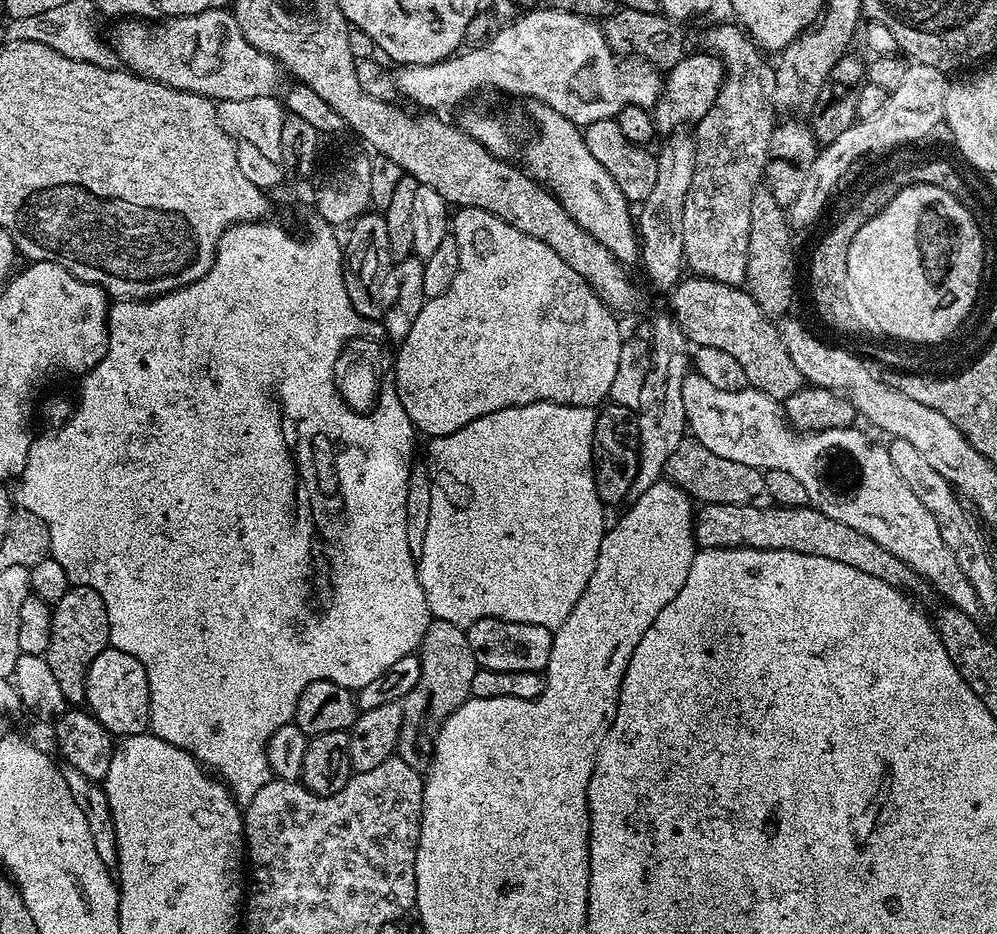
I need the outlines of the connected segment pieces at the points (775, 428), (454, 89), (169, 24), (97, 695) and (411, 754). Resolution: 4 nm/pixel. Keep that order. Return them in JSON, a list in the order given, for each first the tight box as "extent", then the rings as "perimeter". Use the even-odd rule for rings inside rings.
[{"extent":[682,370,981,616],"perimeter":[[[695,370],[682,382],[682,402],[686,405],[691,439],[702,442],[706,450],[764,472],[786,470],[786,474],[802,482],[811,507],[830,514],[834,522],[846,522],[846,526],[866,534],[866,538],[874,538],[878,546],[886,546],[890,554],[902,558],[933,593],[944,599],[941,601],[967,616],[981,615],[978,594],[966,582],[966,574],[962,574],[954,554],[950,554],[950,546],[942,542],[942,530],[938,530],[934,514],[918,502],[918,494],[894,470],[883,443],[875,444],[856,426],[821,432],[797,430],[789,425],[781,401],[770,394],[751,386],[737,392],[718,390]]]},{"extent":[396,7,664,126],"perimeter":[[[533,7],[525,11],[513,24],[505,23],[496,31],[494,38],[481,48],[468,48],[450,56],[440,64],[414,64],[396,72],[396,87],[401,93],[412,96],[420,110],[440,110],[451,104],[460,104],[471,92],[479,88],[497,88],[500,92],[513,92],[516,96],[529,96],[529,101],[550,106],[562,118],[577,126],[587,126],[599,120],[616,117],[626,106],[655,109],[664,91],[664,76],[661,69],[641,56],[626,56],[618,59],[617,53],[604,37],[599,23],[582,18],[578,14],[566,14],[562,10]]]},{"extent":[114,7,282,102],"perimeter":[[[227,7],[202,10],[202,14],[174,16],[159,22],[124,18],[116,28],[114,47],[119,63],[129,72],[157,80],[180,92],[193,92],[213,102],[238,98],[276,96],[282,68],[276,59],[246,42]]]},{"extent":[84,648,150,737],"perimeter":[[[104,648],[102,654],[90,662],[90,670],[86,674],[84,704],[92,717],[102,722],[102,726],[113,737],[145,735],[150,728],[150,682],[146,678],[142,662],[117,648]]]},{"extent":[395,619,477,770],"perimeter":[[[433,619],[418,649],[420,658],[420,677],[410,690],[410,694],[402,702],[404,710],[404,725],[398,734],[395,755],[406,762],[406,766],[417,770],[427,769],[432,761],[432,745],[438,731],[437,726],[462,702],[472,696],[470,681],[477,670],[474,650],[470,650],[468,633],[454,622]],[[425,724],[425,728],[420,728]]]}]

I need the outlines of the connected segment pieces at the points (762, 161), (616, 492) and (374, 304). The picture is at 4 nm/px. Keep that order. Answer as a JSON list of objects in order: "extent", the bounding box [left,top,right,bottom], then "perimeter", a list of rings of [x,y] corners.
[{"extent":[682,24,778,286],"perimeter":[[[716,24],[704,36],[703,47],[719,55],[727,75],[720,93],[714,98],[714,106],[706,110],[694,128],[696,161],[683,211],[682,246],[689,273],[706,280],[740,286],[748,279],[750,202],[757,188],[761,187],[764,167],[768,165],[770,134],[778,123],[778,109],[774,102],[775,67],[760,57],[761,49],[755,40],[746,35],[743,27],[732,24]]]},{"extent":[592,403,640,506],"perimeter":[[[605,403],[596,413],[592,439],[592,473],[598,498],[606,506],[620,504],[629,499],[632,483],[638,474],[640,443],[638,442],[637,413],[621,404]]]},{"extent":[342,210,394,321],"perimeter":[[[368,210],[353,220],[347,231],[348,240],[346,236],[342,244],[346,294],[350,294],[350,302],[360,316],[379,321],[386,307],[386,289],[390,284],[388,272],[394,263],[388,249],[390,238],[386,234],[386,222],[381,213]]]}]

